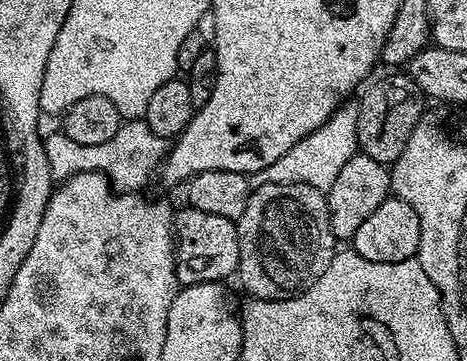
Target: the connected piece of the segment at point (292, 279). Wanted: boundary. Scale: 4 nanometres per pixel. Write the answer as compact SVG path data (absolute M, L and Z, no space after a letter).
M270 184L254 189L235 229L239 243L237 280L243 283L246 295L256 300L288 300L309 290L309 286L325 274L325 266L333 262L337 251L337 239L330 230L326 195L304 184Z

